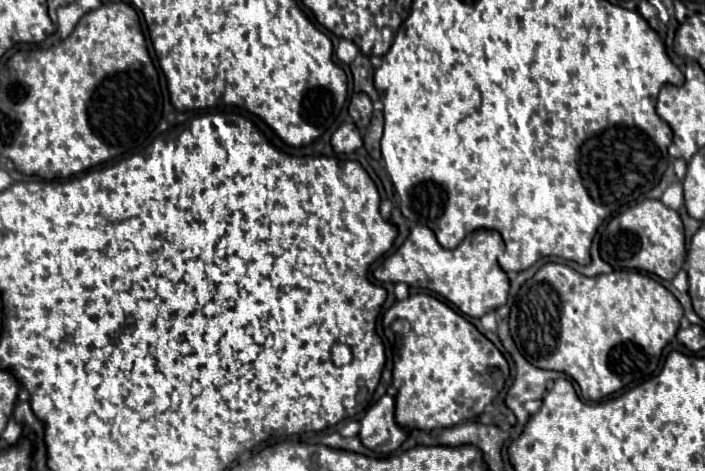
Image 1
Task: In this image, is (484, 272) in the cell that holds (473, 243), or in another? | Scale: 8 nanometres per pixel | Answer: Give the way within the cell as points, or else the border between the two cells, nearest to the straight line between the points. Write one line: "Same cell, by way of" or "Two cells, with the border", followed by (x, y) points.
Same cell, by way of (481, 257)

